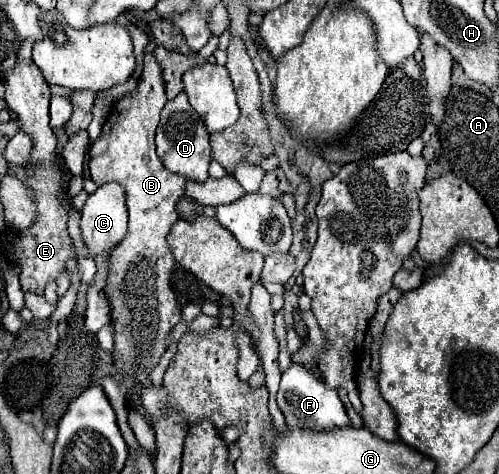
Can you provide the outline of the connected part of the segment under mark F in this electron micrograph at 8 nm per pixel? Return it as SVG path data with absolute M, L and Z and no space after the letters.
M292 364L284 374L278 390L278 406L286 416L290 428L308 428L308 430L334 430L350 426L350 418L346 414L344 404L338 398L338 392L326 388L322 380L318 380L310 370L300 364Z

